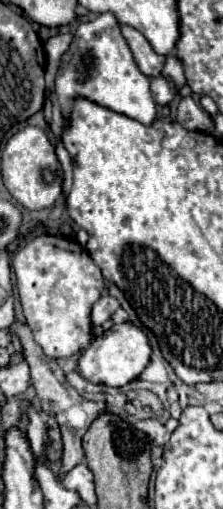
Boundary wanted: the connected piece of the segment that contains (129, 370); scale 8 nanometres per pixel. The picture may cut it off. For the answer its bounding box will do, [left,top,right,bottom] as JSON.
[78,321,152,387]

